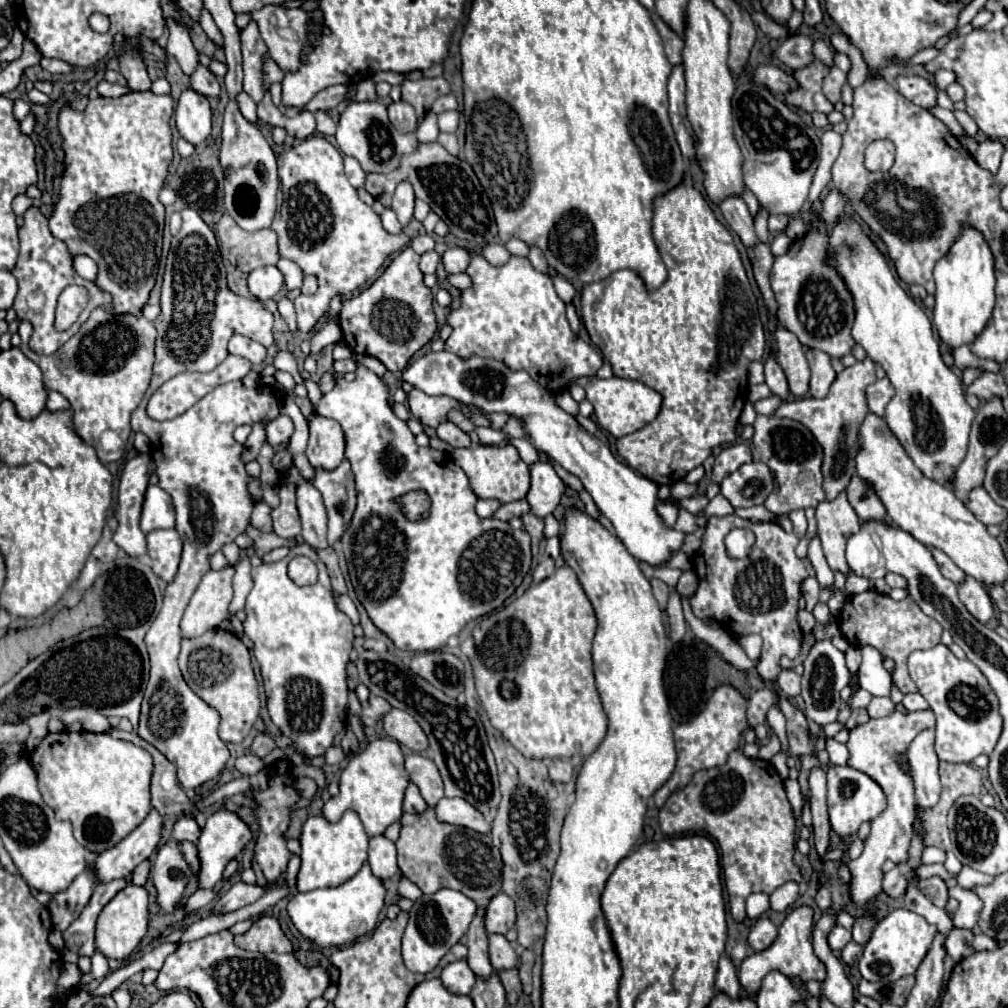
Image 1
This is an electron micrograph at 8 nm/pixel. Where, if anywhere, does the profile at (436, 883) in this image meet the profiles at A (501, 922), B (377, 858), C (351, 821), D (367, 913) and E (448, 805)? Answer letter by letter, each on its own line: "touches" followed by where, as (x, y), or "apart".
A: touches (493, 896)
B: touches (397, 858)
C: apart
D: apart
E: touches (456, 825)

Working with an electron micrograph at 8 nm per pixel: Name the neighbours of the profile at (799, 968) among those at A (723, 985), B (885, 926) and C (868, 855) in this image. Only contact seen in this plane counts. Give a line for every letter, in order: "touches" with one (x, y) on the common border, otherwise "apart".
A: touches (738, 978)
B: apart
C: apart

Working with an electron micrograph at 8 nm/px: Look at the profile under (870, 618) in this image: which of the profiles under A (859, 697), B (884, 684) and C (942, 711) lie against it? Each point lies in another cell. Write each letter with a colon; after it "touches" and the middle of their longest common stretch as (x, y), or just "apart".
A: apart
B: touches (875, 648)
C: touches (907, 663)

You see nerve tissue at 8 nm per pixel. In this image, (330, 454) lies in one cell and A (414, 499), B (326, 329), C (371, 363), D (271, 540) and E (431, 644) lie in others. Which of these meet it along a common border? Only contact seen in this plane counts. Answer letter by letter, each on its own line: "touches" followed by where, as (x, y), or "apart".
A: apart
B: apart
C: apart
D: apart
E: touches (340, 426)

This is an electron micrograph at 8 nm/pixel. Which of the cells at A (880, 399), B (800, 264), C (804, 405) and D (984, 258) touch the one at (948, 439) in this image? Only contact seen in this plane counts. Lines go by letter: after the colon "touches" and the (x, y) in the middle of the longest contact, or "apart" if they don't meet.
A: touches (892, 395)
B: touches (840, 278)
C: touches (871, 360)
D: touches (934, 331)

